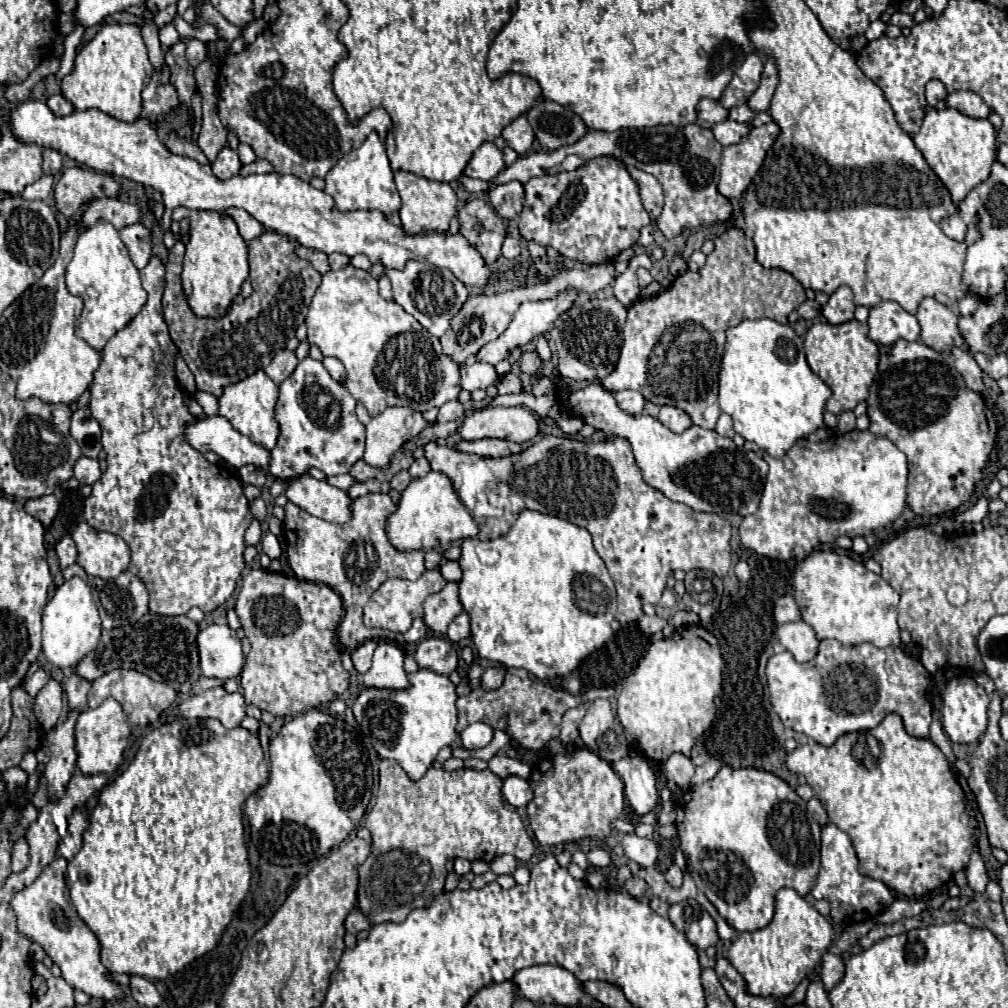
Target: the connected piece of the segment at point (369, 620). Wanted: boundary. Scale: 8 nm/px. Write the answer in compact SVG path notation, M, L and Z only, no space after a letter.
M426 569L420 579L416 581L408 581L408 579L388 579L386 583L382 583L378 587L378 591L370 597L370 601L364 607L364 625L366 627L382 627L388 631L396 631L396 633L404 633L408 631L408 627L412 625L412 621L416 617L422 617L422 603L428 595L438 593L442 587L446 585L446 579L440 575L440 569Z

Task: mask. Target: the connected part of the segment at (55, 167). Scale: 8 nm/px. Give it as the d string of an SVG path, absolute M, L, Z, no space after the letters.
M46 147L44 153L42 153L44 161L42 161L42 169L44 173L50 173L50 175L56 175L60 169L62 169L62 155L52 149L52 147Z

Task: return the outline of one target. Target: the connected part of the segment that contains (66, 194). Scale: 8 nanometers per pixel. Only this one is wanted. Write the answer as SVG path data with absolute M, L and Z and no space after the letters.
M70 167L62 173L54 187L54 201L56 209L64 217L72 217L82 203L98 197L116 197L120 189L122 187L108 175L100 175L82 167Z

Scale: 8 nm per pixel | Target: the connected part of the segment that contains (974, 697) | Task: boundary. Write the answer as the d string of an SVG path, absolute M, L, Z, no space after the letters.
M954 677L942 693L942 727L950 741L972 743L988 725L988 695L972 677Z

